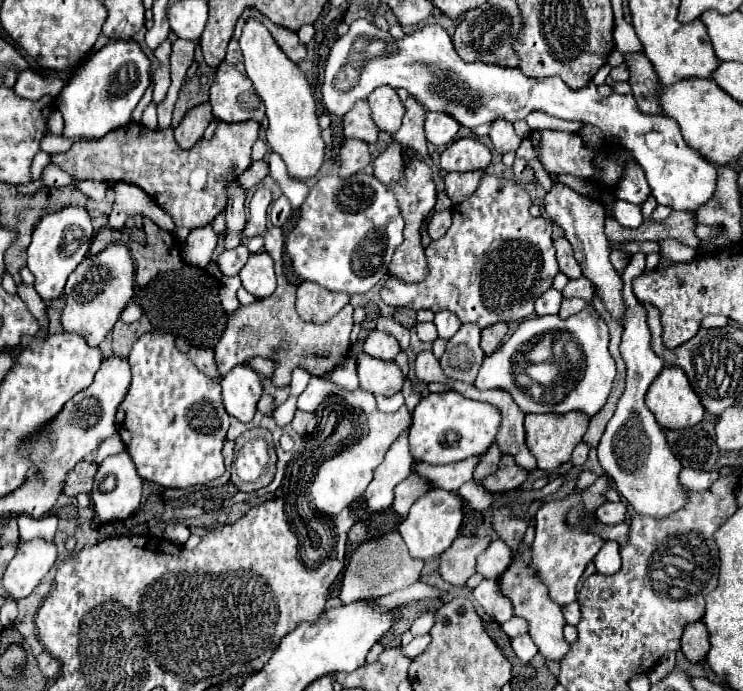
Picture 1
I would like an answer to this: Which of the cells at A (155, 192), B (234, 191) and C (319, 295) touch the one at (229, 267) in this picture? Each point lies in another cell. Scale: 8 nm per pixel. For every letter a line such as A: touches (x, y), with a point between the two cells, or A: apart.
A: apart
B: touches (235, 247)
C: apart

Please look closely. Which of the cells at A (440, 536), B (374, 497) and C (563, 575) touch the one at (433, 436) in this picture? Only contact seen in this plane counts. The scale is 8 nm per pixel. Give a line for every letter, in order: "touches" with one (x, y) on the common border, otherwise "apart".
A: apart
B: touches (408, 445)
C: apart

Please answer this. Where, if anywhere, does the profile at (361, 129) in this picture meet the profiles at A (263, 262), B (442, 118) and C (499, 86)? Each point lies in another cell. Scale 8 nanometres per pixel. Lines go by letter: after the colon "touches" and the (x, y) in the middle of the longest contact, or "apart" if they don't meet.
A: apart
B: apart
C: touches (353, 107)

